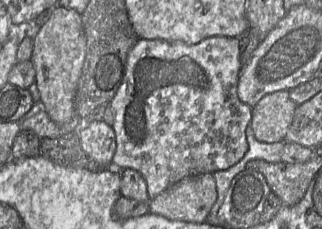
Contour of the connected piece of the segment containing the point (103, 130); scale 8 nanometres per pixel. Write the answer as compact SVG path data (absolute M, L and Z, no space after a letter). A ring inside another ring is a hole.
M105 121L83 122L79 132L83 150L90 158L105 167L112 166L116 151L116 135L112 126Z

